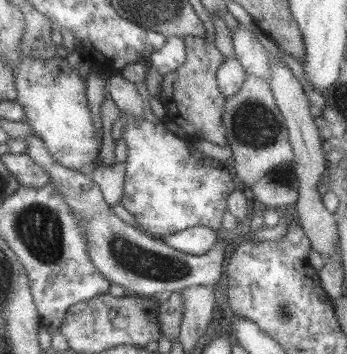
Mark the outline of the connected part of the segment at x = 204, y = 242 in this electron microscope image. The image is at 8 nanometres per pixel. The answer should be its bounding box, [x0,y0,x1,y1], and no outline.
[161,226,221,255]

